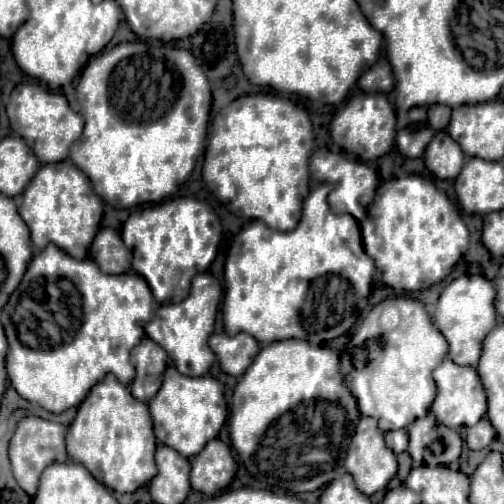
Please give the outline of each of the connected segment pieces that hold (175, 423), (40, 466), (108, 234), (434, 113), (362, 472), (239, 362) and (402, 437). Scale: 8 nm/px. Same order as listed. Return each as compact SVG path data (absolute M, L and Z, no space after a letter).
M169 366L165 370L163 384L155 398L149 400L149 412L153 418L155 436L161 444L179 450L185 458L199 454L203 446L213 440L227 420L227 404L223 386L209 375L187 378Z
M27 416L17 422L15 434L9 442L9 460L11 460L11 468L13 468L13 476L15 476L17 484L29 496L35 496L39 476L51 462L65 462L67 460L65 432L67 432L67 426L57 424L57 422L49 422L49 420L43 420L37 416Z
M101 228L91 244L89 256L99 264L105 274L123 274L131 270L131 254L123 246L117 230Z
M429 106L429 124L433 130L445 130L449 124L451 108L449 106Z
M361 418L355 430L355 436L351 438L351 446L347 450L347 458L345 458L345 470L355 478L355 484L359 488L359 492L371 496L377 490L387 488L389 480L395 476L397 472L397 458L395 454L385 446L383 442L383 432L377 428L377 420L375 418Z
M245 332L235 336L211 334L209 346L211 350L215 350L221 370L231 376L241 376L259 352L259 342Z
M395 430L395 432L387 432L385 434L385 442L387 446L391 446L391 450L395 454L401 454L407 450L407 444L409 444L409 436L407 436L407 430Z

